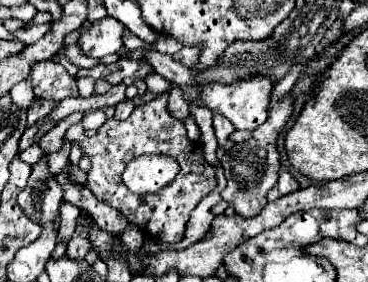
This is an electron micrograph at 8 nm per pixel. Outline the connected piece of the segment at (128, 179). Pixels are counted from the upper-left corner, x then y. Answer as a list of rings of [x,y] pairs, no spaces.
[[[145,155],[133,159],[123,171],[123,183],[137,195],[157,193],[179,173],[175,159],[165,155]]]

